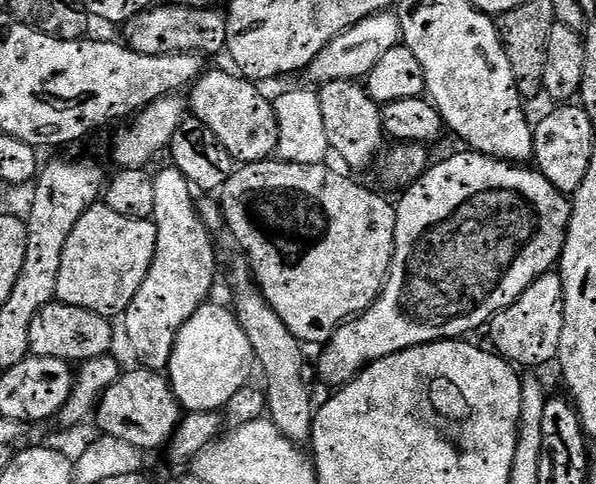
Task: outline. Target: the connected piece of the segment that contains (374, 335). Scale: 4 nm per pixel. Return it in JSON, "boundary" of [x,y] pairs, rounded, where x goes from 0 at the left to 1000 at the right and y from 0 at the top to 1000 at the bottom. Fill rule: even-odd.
{"boundary":[[[779,312],[767,316],[762,324],[753,324],[748,333],[721,339],[720,347],[691,376],[678,393],[673,417],[663,424],[663,473],[659,477],[659,533],[653,545],[653,566],[646,572],[646,583],[639,595],[639,605],[622,626],[622,634],[611,647],[594,653],[591,659],[570,671],[559,688],[555,702],[544,715],[539,740],[532,746],[532,771],[557,800],[584,795],[614,754],[641,746],[646,738],[654,738],[664,729],[673,729],[678,721],[695,721],[700,713],[720,713],[727,705],[752,705],[755,700],[773,700],[792,680],[812,674],[827,661],[831,649],[842,638],[852,638],[856,630],[864,630],[872,610],[901,572],[923,562],[936,545],[941,512],[948,500],[948,479],[955,467],[955,434],[958,415],[946,399],[940,399],[908,357],[888,345],[876,345],[867,337],[852,333],[834,333],[829,324],[812,324],[807,316]]]}

